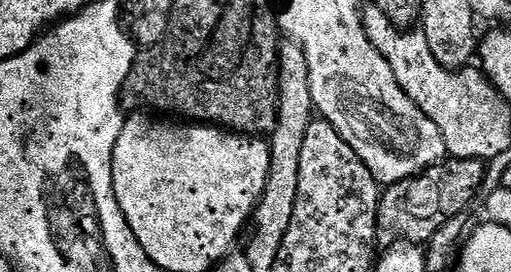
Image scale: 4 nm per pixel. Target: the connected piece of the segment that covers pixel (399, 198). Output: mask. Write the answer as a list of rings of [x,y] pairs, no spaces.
[[[445,158],[439,164],[432,164],[413,176],[407,176],[387,185],[380,197],[380,209],[376,219],[377,241],[384,246],[391,246],[397,242],[423,245],[425,242],[431,241],[435,232],[443,224],[450,222],[450,218],[471,209],[471,204],[480,196],[480,187],[484,184],[487,169],[487,163],[478,158]]]

